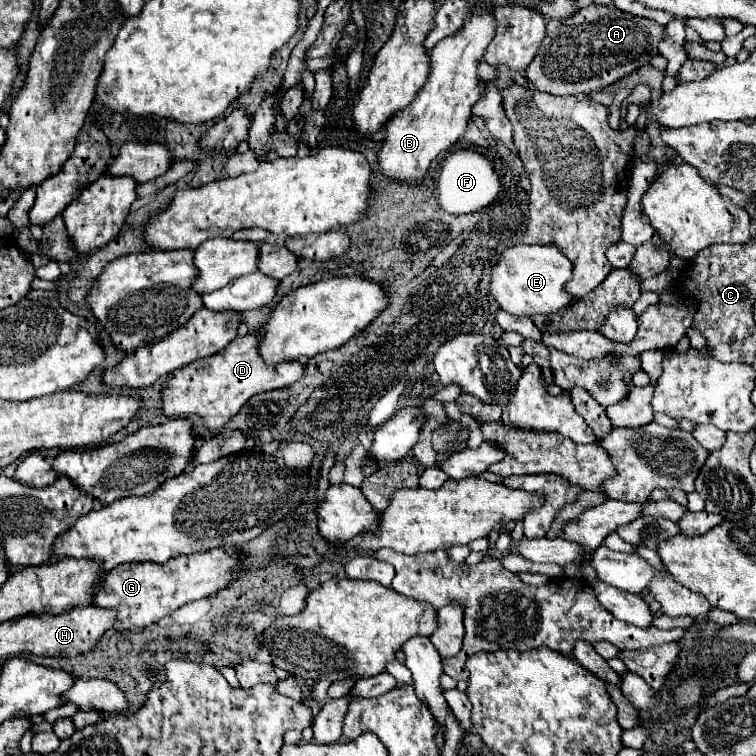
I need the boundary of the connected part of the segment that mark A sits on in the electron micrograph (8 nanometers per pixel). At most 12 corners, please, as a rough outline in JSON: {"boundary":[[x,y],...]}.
{"boundary":[[607,5],[543,39],[527,79],[589,95],[647,65],[663,25]]}

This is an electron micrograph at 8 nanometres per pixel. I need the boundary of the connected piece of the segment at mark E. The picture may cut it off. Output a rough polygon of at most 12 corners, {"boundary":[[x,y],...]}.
{"boundary":[[513,245],[489,293],[531,317],[571,303],[573,265],[555,245]]}

